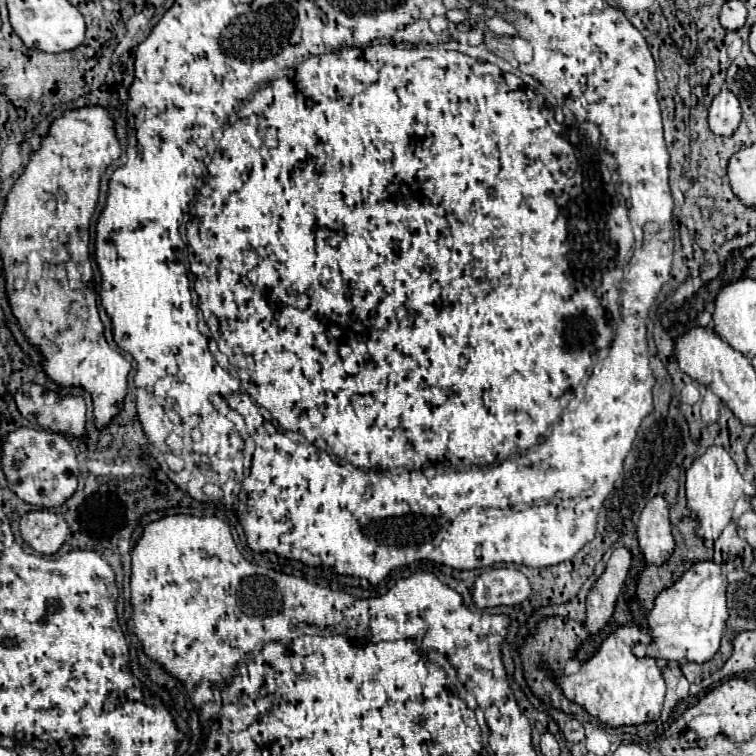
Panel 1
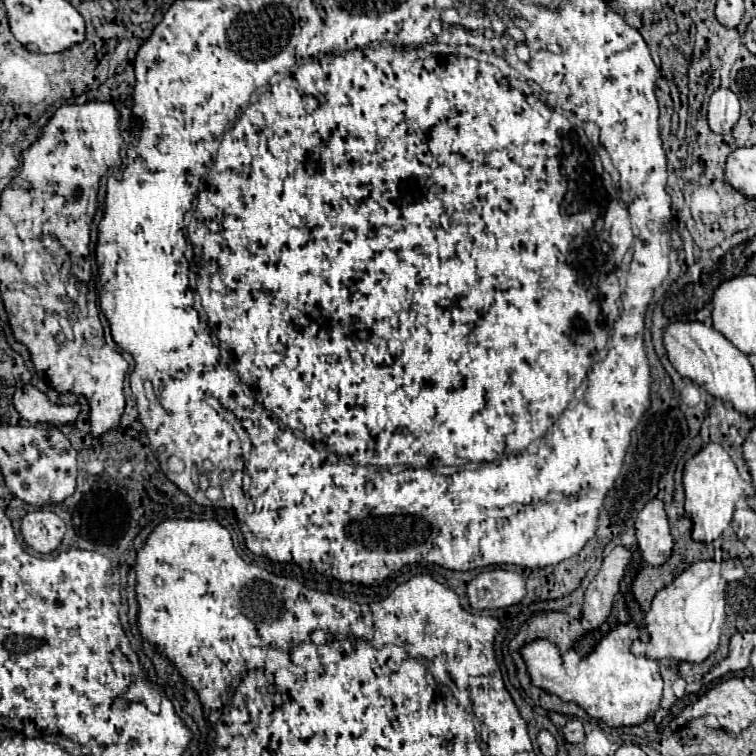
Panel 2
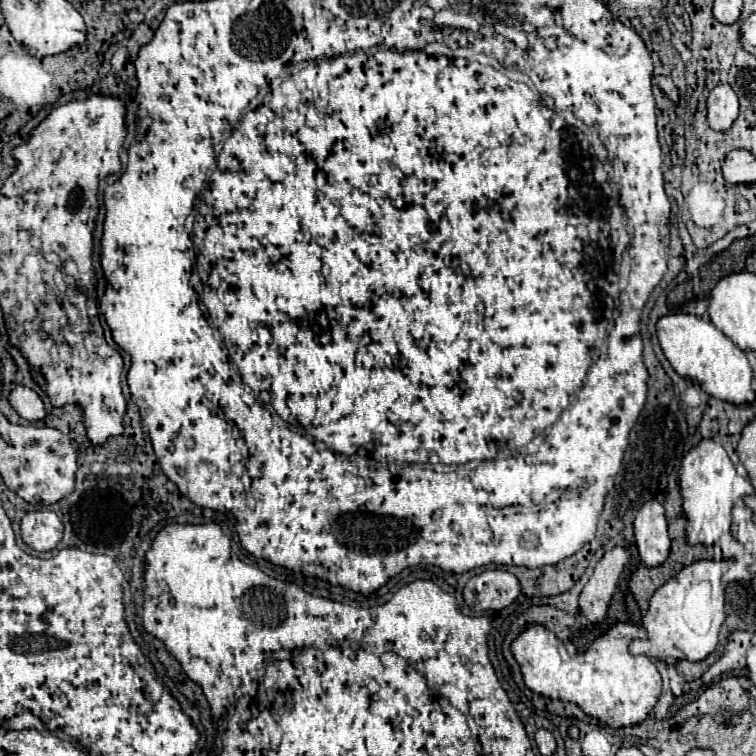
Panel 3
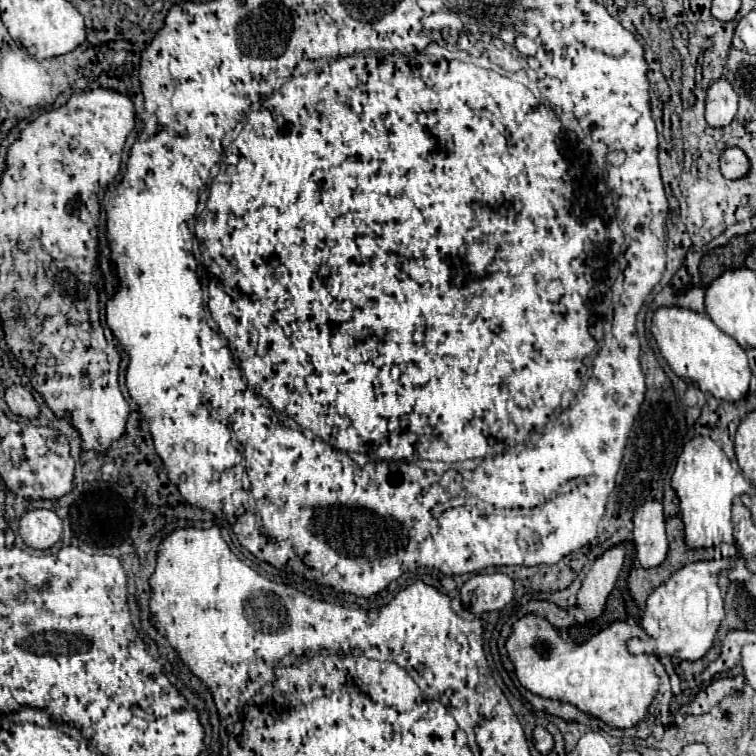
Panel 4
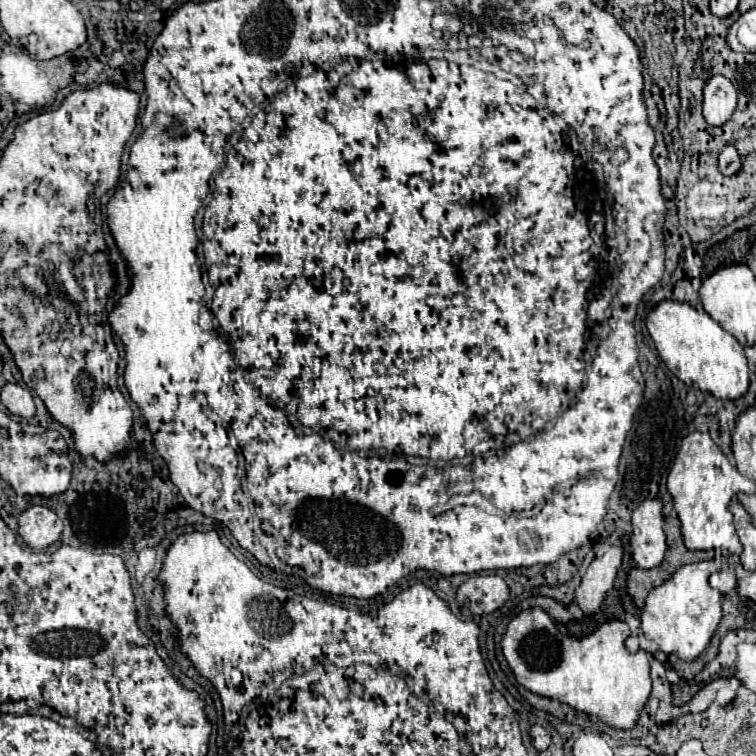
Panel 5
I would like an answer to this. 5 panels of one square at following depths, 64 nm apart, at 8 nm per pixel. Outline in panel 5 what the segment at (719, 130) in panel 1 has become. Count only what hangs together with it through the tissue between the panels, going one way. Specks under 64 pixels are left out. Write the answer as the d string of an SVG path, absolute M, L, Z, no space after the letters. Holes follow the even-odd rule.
M712 76L704 86L704 118L710 126L722 126L736 110L736 88L724 76Z

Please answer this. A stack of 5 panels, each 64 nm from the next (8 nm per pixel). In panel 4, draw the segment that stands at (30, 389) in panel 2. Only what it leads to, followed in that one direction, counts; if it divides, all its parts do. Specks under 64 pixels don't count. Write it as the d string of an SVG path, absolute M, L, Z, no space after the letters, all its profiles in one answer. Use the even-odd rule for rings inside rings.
M10 386L8 390L6 390L6 404L10 406L10 410L16 414L16 416L22 416L22 418L26 418L26 420L34 420L34 418L38 418L38 414L40 414L40 406L38 406L38 402L34 400L34 396L32 396L32 392L28 390L28 388L24 388L24 386Z

